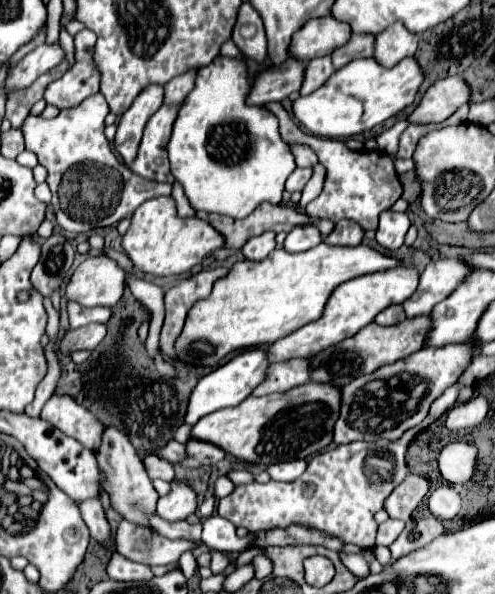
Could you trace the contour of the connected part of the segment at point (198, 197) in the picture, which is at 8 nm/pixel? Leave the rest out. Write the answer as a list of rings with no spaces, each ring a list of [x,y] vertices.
[[[217,56],[209,66],[197,70],[195,86],[179,108],[179,116],[173,124],[173,134],[169,140],[169,162],[171,174],[183,186],[185,196],[189,198],[195,210],[217,212],[231,218],[249,216],[261,202],[279,205],[281,194],[285,190],[287,176],[295,170],[293,154],[289,154],[289,146],[283,142],[277,116],[265,106],[249,106],[247,96],[251,92],[253,80],[249,78],[247,64],[243,58],[227,58]]]

